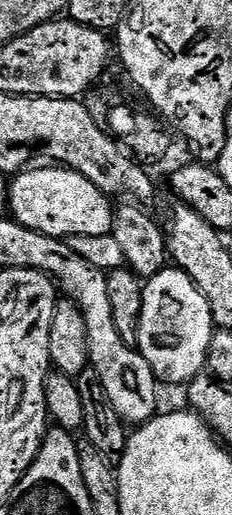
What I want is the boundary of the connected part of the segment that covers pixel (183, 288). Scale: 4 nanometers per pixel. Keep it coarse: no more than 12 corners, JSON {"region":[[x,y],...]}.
{"region":[[184,272],[145,280],[137,350],[189,384],[216,328]]}

